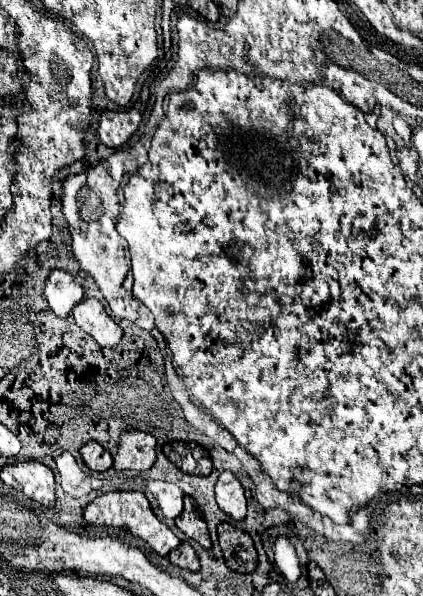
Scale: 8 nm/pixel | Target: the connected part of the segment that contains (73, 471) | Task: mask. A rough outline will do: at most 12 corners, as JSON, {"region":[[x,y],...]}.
{"region":[[71,452],[57,458],[63,492],[87,496],[103,480],[85,474]]}

